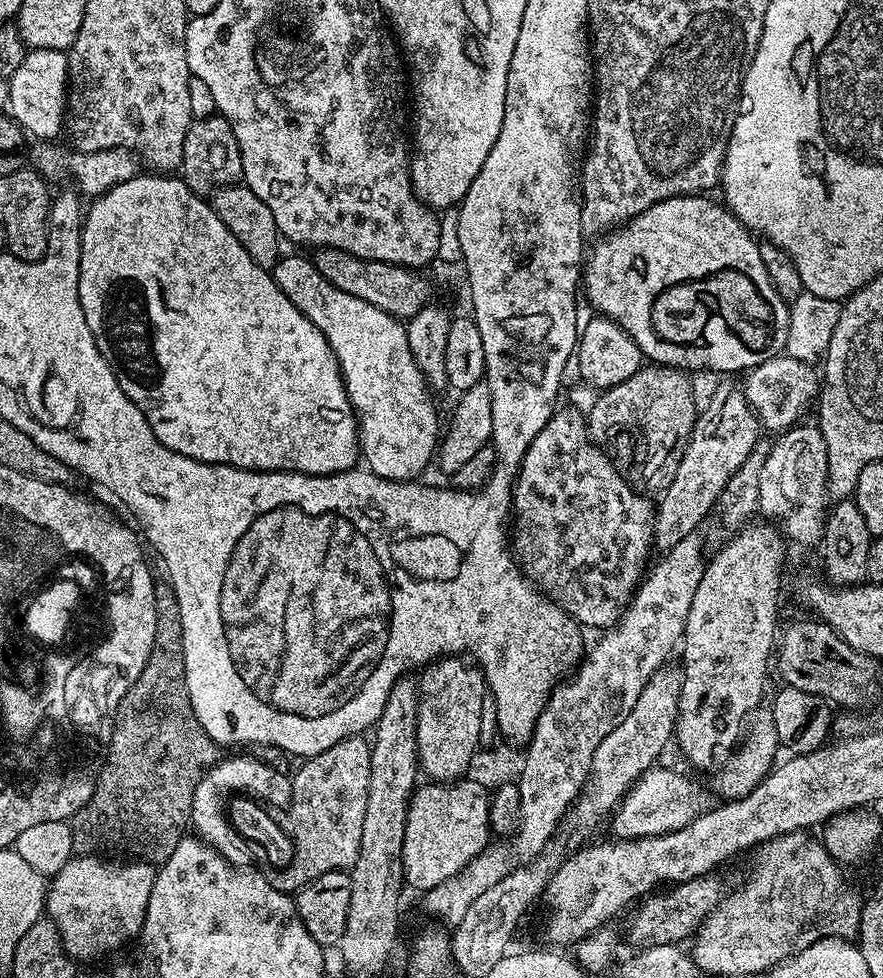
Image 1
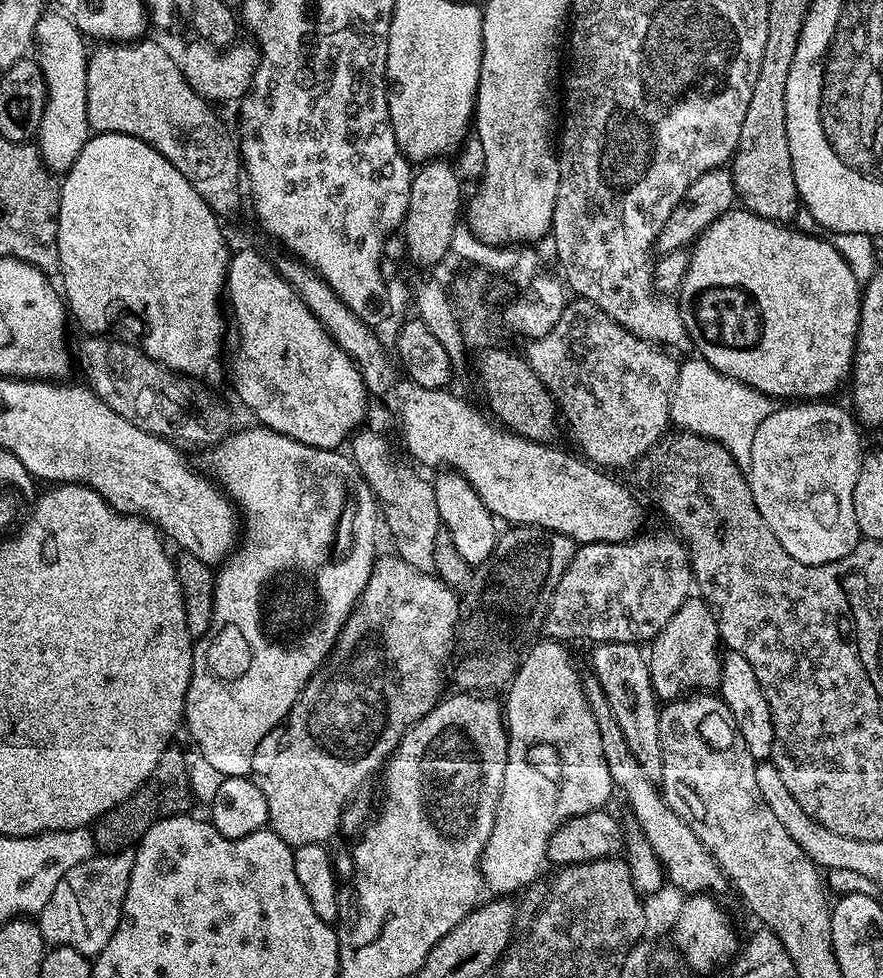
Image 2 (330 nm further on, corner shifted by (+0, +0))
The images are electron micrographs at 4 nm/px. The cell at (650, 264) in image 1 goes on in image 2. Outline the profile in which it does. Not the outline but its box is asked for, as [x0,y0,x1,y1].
[678,206,861,402]

